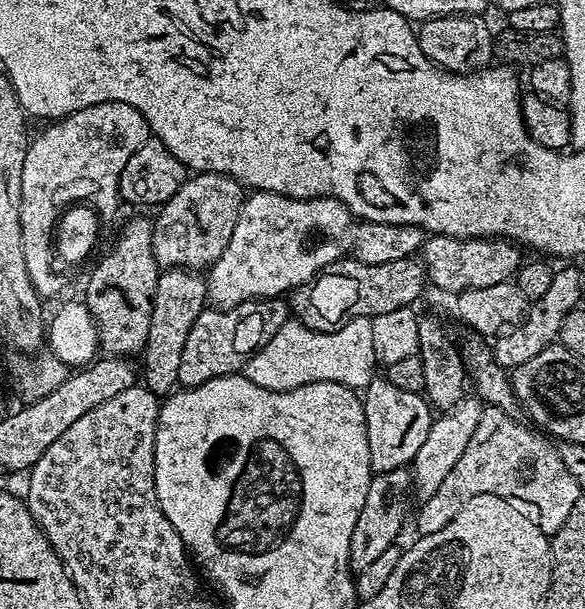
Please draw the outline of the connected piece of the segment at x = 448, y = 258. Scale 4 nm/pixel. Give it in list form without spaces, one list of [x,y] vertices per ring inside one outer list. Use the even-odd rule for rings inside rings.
[[[429,235],[418,256],[424,266],[427,279],[436,288],[455,294],[465,290],[482,290],[482,286],[498,286],[509,283],[520,270],[521,249],[513,241],[495,236],[482,238],[454,238]]]

